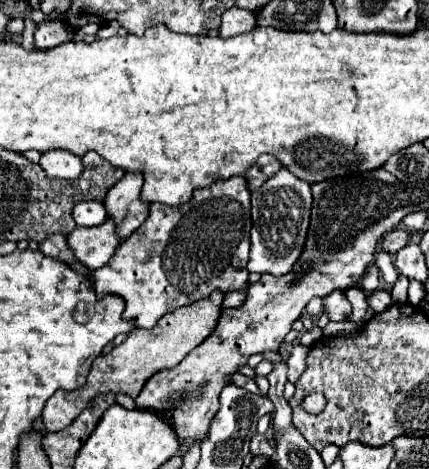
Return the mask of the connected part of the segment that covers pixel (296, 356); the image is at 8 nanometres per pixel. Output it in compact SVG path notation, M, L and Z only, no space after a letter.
M296 345L294 349L292 349L292 353L290 353L290 357L288 357L288 363L290 363L290 381L294 383L300 375L302 375L302 371L304 371L304 367L306 367L306 353L308 353L308 347L304 347L304 345Z

